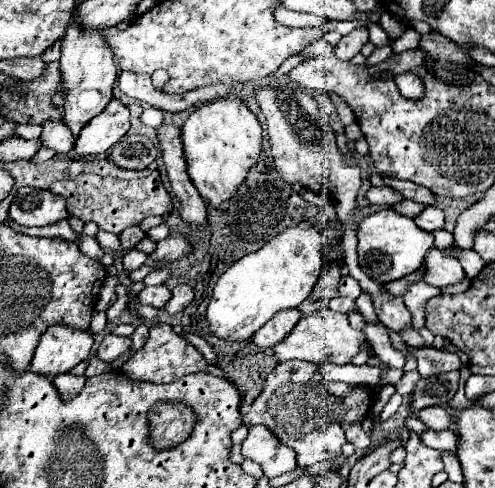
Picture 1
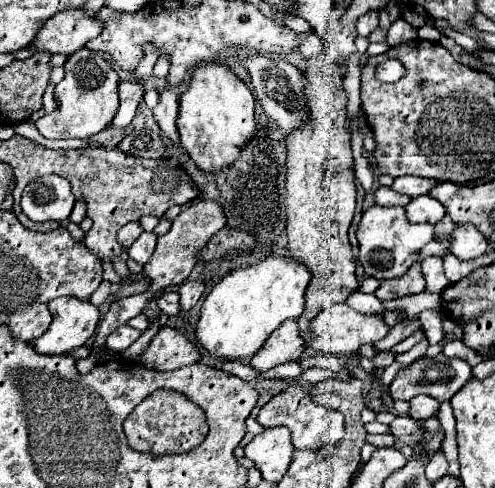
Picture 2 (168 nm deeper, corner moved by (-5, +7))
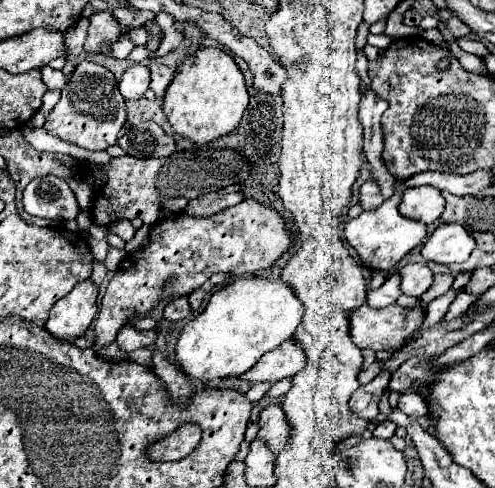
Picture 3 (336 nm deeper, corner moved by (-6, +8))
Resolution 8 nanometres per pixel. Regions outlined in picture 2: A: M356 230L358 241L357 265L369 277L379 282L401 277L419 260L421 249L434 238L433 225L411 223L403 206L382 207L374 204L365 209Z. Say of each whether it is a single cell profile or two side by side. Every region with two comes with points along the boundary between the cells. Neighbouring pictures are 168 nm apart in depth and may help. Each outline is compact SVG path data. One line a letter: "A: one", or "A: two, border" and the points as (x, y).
A: one

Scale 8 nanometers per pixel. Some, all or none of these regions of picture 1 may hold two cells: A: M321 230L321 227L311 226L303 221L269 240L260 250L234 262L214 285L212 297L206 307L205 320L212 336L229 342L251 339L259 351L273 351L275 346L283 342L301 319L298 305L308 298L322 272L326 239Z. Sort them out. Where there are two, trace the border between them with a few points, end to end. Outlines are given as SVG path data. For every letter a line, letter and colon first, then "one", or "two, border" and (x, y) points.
A: two, border (296, 308), (278, 311), (251, 339)

